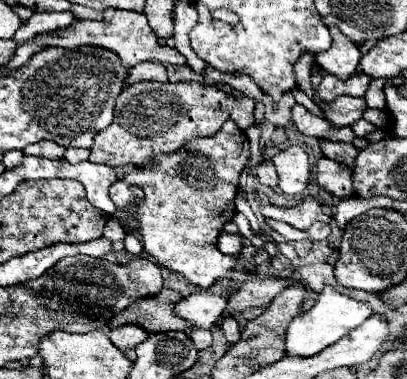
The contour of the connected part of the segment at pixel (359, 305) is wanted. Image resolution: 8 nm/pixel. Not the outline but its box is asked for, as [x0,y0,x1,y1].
[285,286,371,358]

